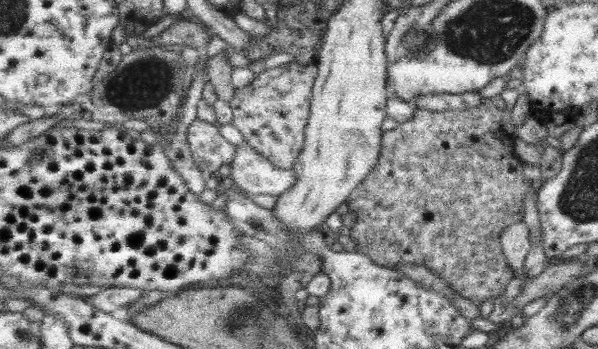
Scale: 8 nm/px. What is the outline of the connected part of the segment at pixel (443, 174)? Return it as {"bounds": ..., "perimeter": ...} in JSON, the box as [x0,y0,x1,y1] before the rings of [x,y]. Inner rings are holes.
{"bounds":[346,95,538,307],"perimeter":[[[495,95],[490,100],[483,99],[482,103],[474,108],[464,110],[447,111],[427,111],[426,109],[416,108],[413,119],[407,123],[401,123],[383,133],[381,157],[373,171],[369,173],[365,181],[356,187],[355,191],[346,201],[350,211],[356,214],[356,222],[352,225],[350,237],[356,242],[356,251],[368,255],[376,264],[381,264],[387,268],[397,268],[400,263],[413,263],[423,265],[429,272],[443,279],[455,294],[469,300],[474,306],[479,307],[481,302],[490,300],[492,303],[499,301],[504,293],[513,270],[509,268],[500,248],[499,236],[501,230],[508,225],[521,221],[523,215],[523,197],[529,191],[537,191],[538,184],[521,174],[522,162],[513,154],[513,135],[506,134],[501,130],[501,116],[505,109],[505,104],[501,96]]]}

